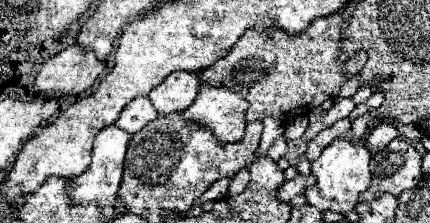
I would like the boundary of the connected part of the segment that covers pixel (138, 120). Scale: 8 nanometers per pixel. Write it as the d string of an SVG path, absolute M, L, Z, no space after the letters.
M137 96L133 102L129 102L123 108L123 112L121 112L121 116L115 124L117 124L117 128L121 128L125 132L135 134L155 118L157 118L157 110L151 106L149 98L147 96Z

